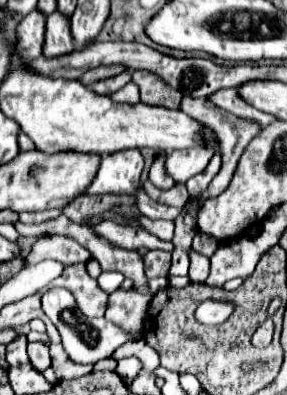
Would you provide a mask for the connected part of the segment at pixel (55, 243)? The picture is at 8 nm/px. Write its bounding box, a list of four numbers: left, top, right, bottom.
[23,237,91,265]

